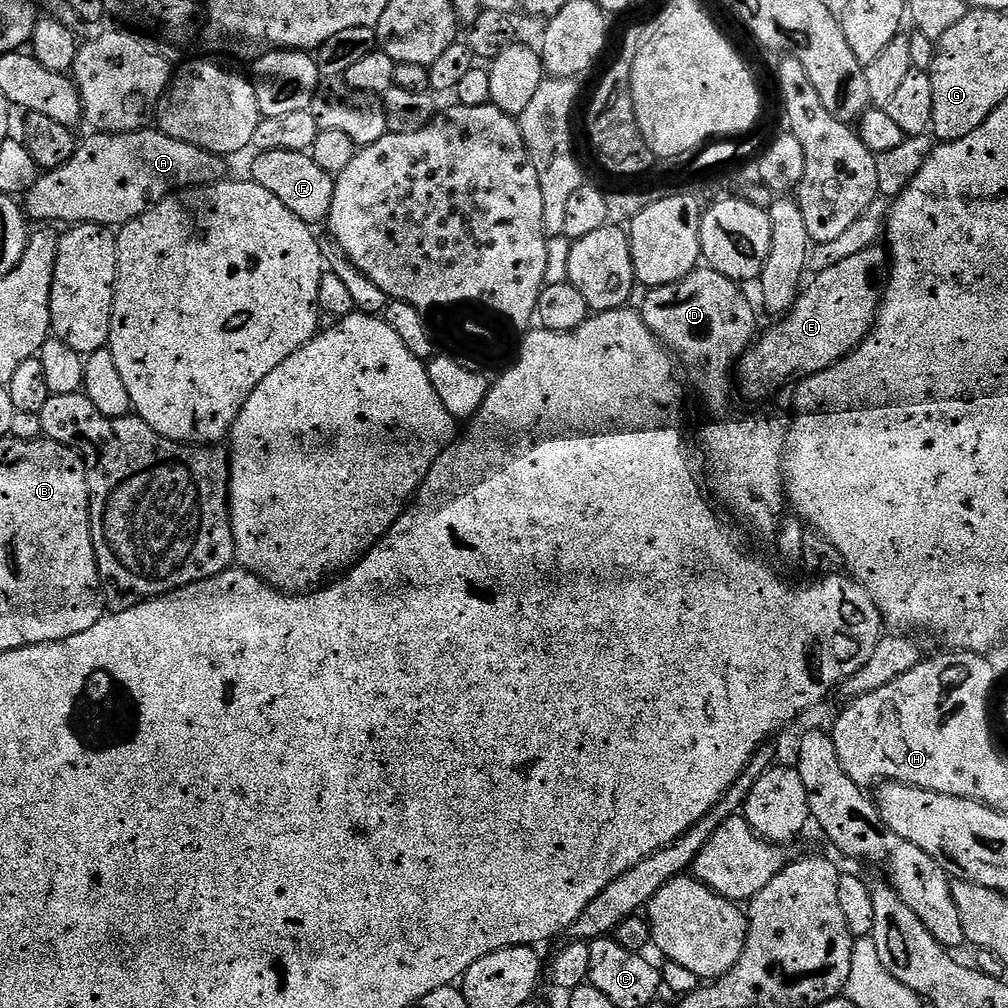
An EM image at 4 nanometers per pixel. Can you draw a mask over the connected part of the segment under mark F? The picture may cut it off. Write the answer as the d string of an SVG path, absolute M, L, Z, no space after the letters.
M272 150L259 152L254 158L248 173L253 183L281 199L282 204L309 227L314 228L316 224L323 225L327 221L334 198L335 177L319 169L308 152Z

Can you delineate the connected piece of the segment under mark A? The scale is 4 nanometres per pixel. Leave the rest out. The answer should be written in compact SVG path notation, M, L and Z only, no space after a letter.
M145 130L143 132L101 132L92 134L89 140L81 139L76 146L76 153L70 158L70 162L66 162L57 168L49 168L38 178L38 182L34 186L30 186L30 190L25 192L22 197L23 207L26 209L27 215L33 221L36 220L57 220L63 226L75 226L77 224L103 224L105 226L123 226L129 224L134 218L138 218L142 214L146 214L156 204L181 190L189 188L203 188L205 184L219 184L221 180L229 175L225 157L215 156L206 150L202 150L198 146L190 146L190 142L178 142L178 138L170 138L166 133L159 130Z

